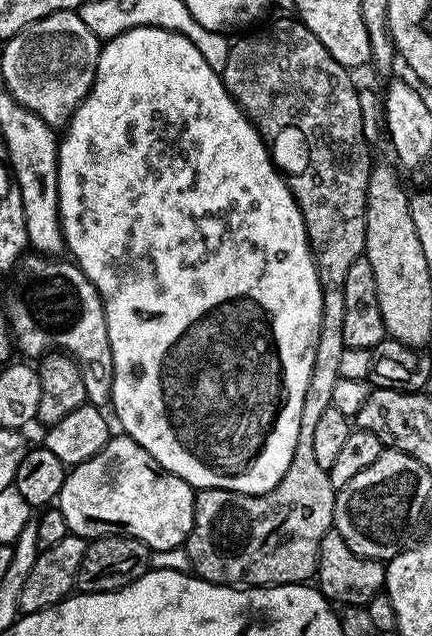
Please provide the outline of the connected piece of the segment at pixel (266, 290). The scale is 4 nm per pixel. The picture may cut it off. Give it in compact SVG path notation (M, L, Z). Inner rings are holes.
M140 26L134 30L123 32L119 36L108 39L102 45L101 55L97 61L97 71L91 92L79 104L79 108L69 119L67 129L60 135L57 148L57 199L59 200L59 216L65 237L65 245L72 261L95 284L99 296L103 300L103 308L107 316L107 336L111 340L111 360L113 361L113 397L111 410L117 413L117 422L120 429L151 456L162 468L170 474L179 476L183 481L197 490L234 490L240 494L266 494L287 472L291 464L291 456L295 452L295 444L299 440L299 416L303 416L303 395L307 393L307 380L311 380L311 368L315 364L315 344L319 344L319 328L321 327L321 313L323 312L323 296L317 269L313 263L313 253L307 240L307 232L303 224L303 216L299 212L293 193L277 165L273 163L273 155L261 138L261 133L249 123L249 118L237 106L237 101L227 92L220 73L213 70L203 60L203 52L195 48L195 44L187 37L177 33L176 30L164 30L158 26Z

